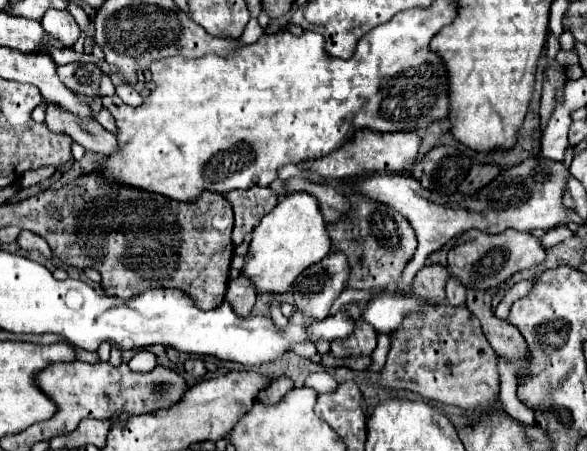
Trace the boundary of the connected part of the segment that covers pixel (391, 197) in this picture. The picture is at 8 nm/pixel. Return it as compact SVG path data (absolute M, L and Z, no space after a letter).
M536 155L512 169L502 171L490 185L476 193L476 197L466 197L460 193L452 193L448 197L428 197L428 191L420 187L420 183L412 177L402 175L372 175L360 183L360 191L364 197L382 201L394 209L398 209L416 231L418 249L412 261L406 265L402 279L398 279L396 291L406 291L412 295L414 275L422 269L428 255L442 249L452 237L462 235L464 231L478 229L486 233L502 233L506 229L518 231L534 231L534 229L552 229L566 221L570 213L562 205L562 193L566 187L568 171L564 163L556 163L546 159L544 155Z

